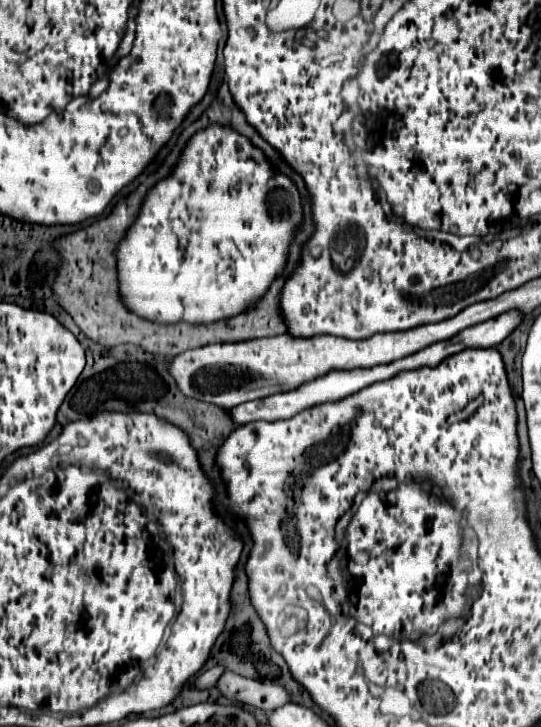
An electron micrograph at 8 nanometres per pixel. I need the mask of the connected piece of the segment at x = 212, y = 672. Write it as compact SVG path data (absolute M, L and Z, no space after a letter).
M217 665L217 667L211 667L211 669L207 669L201 677L197 677L197 681L195 681L195 687L197 689L207 689L207 687L215 687L215 683L219 681L219 677L225 673L225 667L221 667L221 665Z

